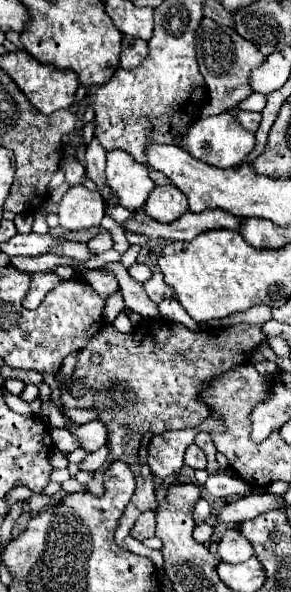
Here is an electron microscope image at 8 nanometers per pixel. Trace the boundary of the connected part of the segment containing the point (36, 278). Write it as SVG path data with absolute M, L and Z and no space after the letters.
M40 272L40 274L32 274L30 280L32 280L30 290L28 290L22 305L28 310L35 310L44 299L44 296L54 286L60 284L62 278L58 274L54 274L54 272Z

